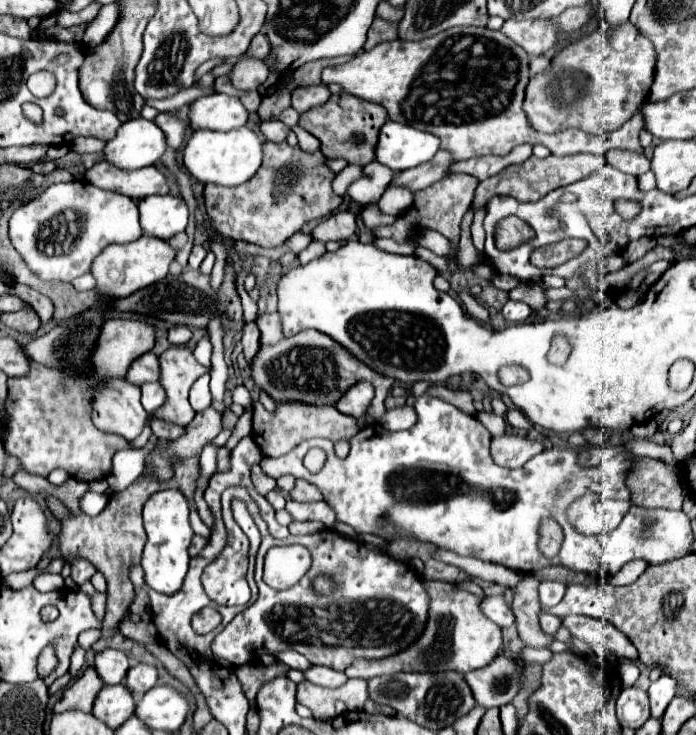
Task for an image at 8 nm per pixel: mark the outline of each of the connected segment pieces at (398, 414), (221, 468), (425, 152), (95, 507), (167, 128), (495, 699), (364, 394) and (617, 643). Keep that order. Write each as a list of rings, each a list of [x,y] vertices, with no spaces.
[[[404,406],[404,408],[394,408],[394,410],[388,410],[380,424],[388,430],[406,430],[410,426],[416,424],[416,410],[412,406]]]
[[[218,448],[216,452],[216,472],[228,472],[230,470],[230,450]]]
[[[388,120],[378,134],[376,160],[394,172],[400,172],[432,160],[438,148],[440,140],[434,134]]]
[[[86,492],[82,498],[80,498],[80,508],[86,512],[86,514],[90,514],[90,516],[94,516],[94,514],[100,514],[104,508],[106,508],[106,504],[108,504],[108,498],[104,496],[104,494],[98,494],[98,492]]]
[[[160,112],[160,114],[154,118],[154,124],[162,128],[162,132],[164,132],[164,136],[166,136],[166,146],[172,148],[172,150],[178,150],[180,144],[184,142],[188,124],[180,122],[176,116],[170,116],[170,114],[164,114],[164,112]]]
[[[498,656],[488,666],[466,672],[464,680],[472,690],[476,704],[492,708],[510,704],[520,690],[520,666],[514,656]]]
[[[362,382],[362,384],[356,384],[352,386],[344,396],[342,400],[338,400],[336,408],[342,412],[342,414],[348,414],[348,416],[364,416],[370,402],[374,398],[374,392],[372,392],[372,386],[368,382]]]
[[[566,616],[562,618],[562,624],[570,630],[572,636],[586,640],[592,646],[602,644],[618,658],[628,658],[628,660],[638,658],[636,646],[628,640],[628,636],[624,636],[624,632],[620,632],[606,620],[588,618],[588,616]]]

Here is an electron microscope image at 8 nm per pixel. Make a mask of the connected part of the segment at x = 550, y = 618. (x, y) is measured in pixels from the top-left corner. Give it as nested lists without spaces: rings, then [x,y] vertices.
[[[540,612],[540,628],[542,632],[546,634],[556,634],[556,630],[560,628],[560,618],[554,616],[554,614],[546,614],[546,612]]]

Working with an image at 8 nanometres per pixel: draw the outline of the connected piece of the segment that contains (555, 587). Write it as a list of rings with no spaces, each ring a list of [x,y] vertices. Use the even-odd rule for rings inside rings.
[[[542,582],[540,584],[540,598],[556,598],[556,604],[562,600],[566,586],[562,582]]]

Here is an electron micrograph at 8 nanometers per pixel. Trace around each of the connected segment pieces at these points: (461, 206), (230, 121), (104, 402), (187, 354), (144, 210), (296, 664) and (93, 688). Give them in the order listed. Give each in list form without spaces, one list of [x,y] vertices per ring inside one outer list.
[[[468,174],[446,176],[446,178],[438,180],[436,184],[416,192],[414,194],[414,206],[408,208],[404,214],[400,214],[392,226],[374,230],[374,236],[376,238],[394,238],[394,240],[416,240],[418,232],[430,228],[430,230],[438,230],[440,234],[444,234],[452,244],[458,244],[460,222],[462,222],[464,212],[472,204],[476,186],[478,186],[478,180],[474,176],[468,176]]]
[[[208,94],[190,104],[188,124],[192,130],[234,130],[244,126],[248,112],[238,98],[226,94]]]
[[[126,378],[104,380],[94,386],[92,392],[92,422],[98,430],[108,434],[124,436],[126,440],[134,440],[148,420],[148,412],[140,404],[140,386],[130,384]]]
[[[170,346],[160,356],[160,384],[166,390],[166,402],[154,410],[154,418],[160,418],[170,424],[188,426],[194,418],[194,410],[188,402],[192,384],[210,372],[208,366],[202,366],[190,348]]]
[[[148,196],[140,200],[142,234],[168,240],[188,224],[188,206],[180,196]]]
[[[280,652],[276,658],[278,658],[280,662],[284,662],[286,666],[290,666],[290,668],[294,668],[294,670],[300,670],[300,672],[312,668],[312,664],[310,664],[302,654],[298,654],[298,652]]]
[[[86,668],[80,678],[76,678],[62,694],[62,698],[54,704],[54,712],[66,712],[66,710],[80,710],[80,712],[92,712],[92,704],[96,694],[102,688],[102,680],[98,678],[94,668]]]

